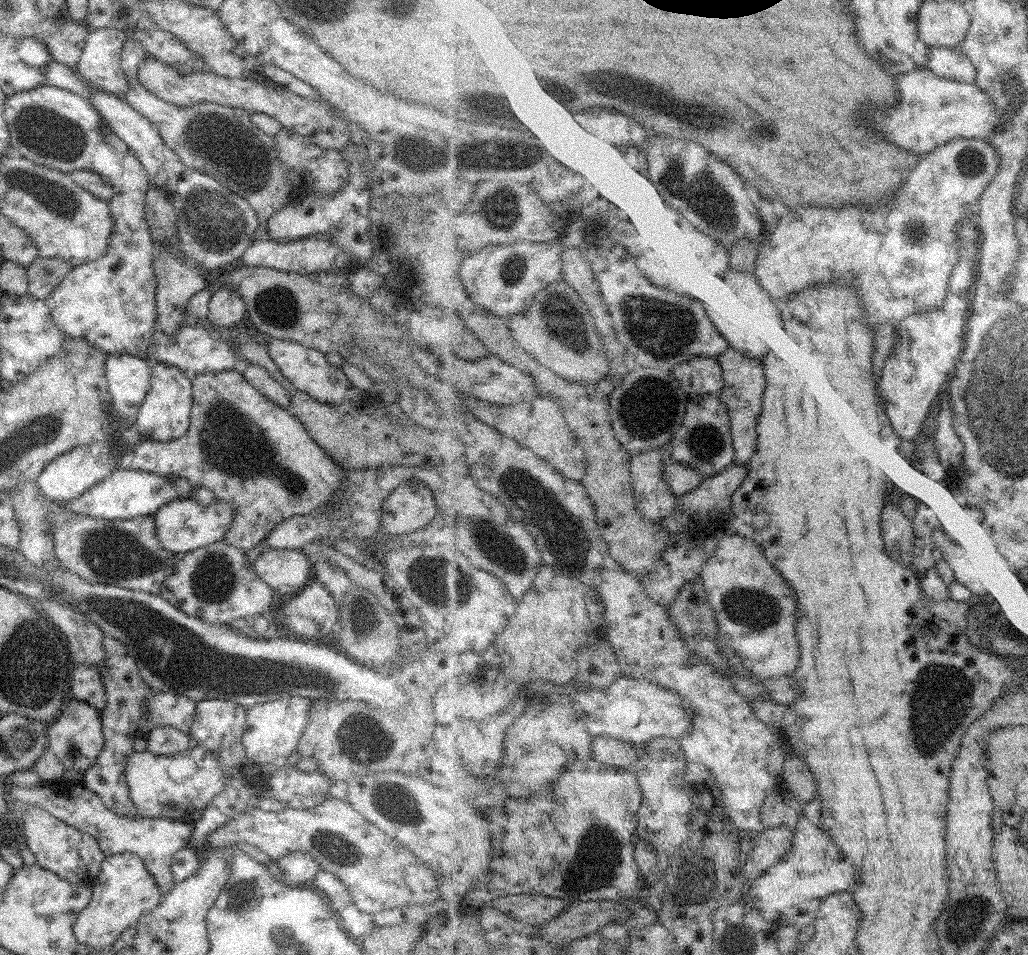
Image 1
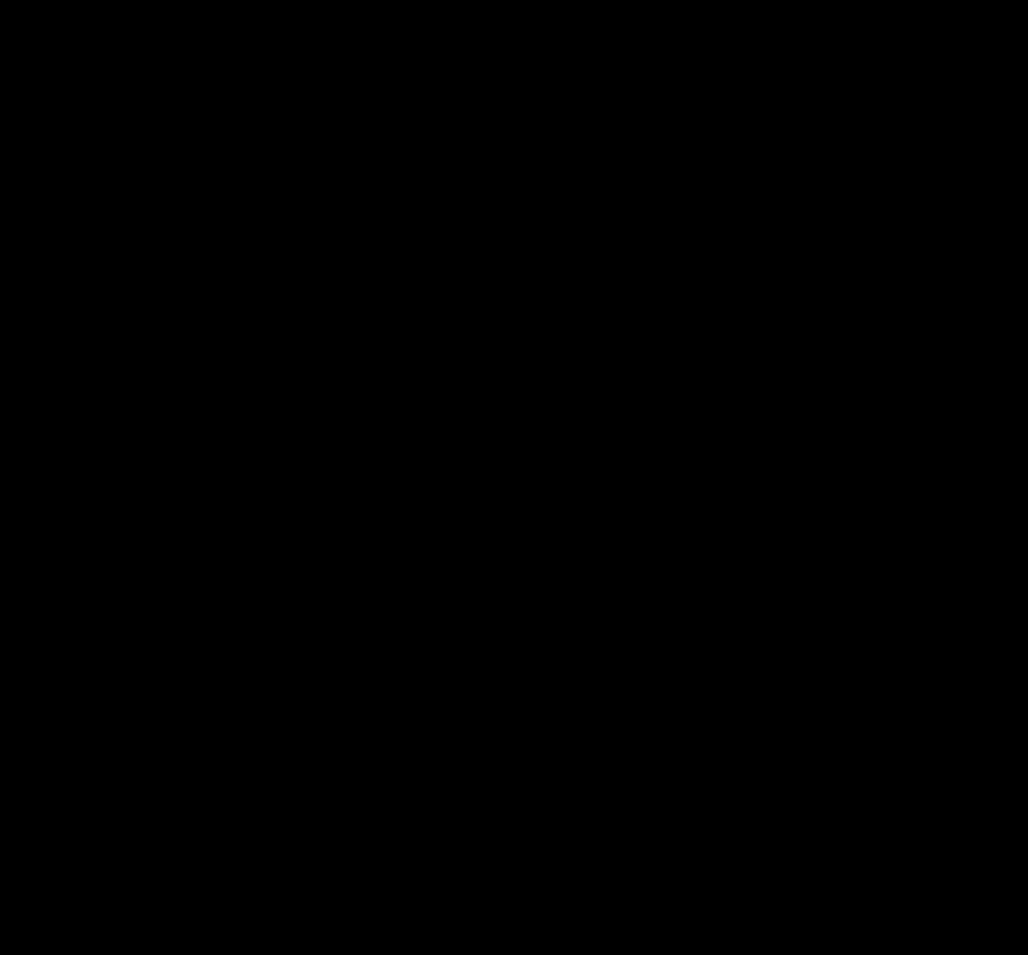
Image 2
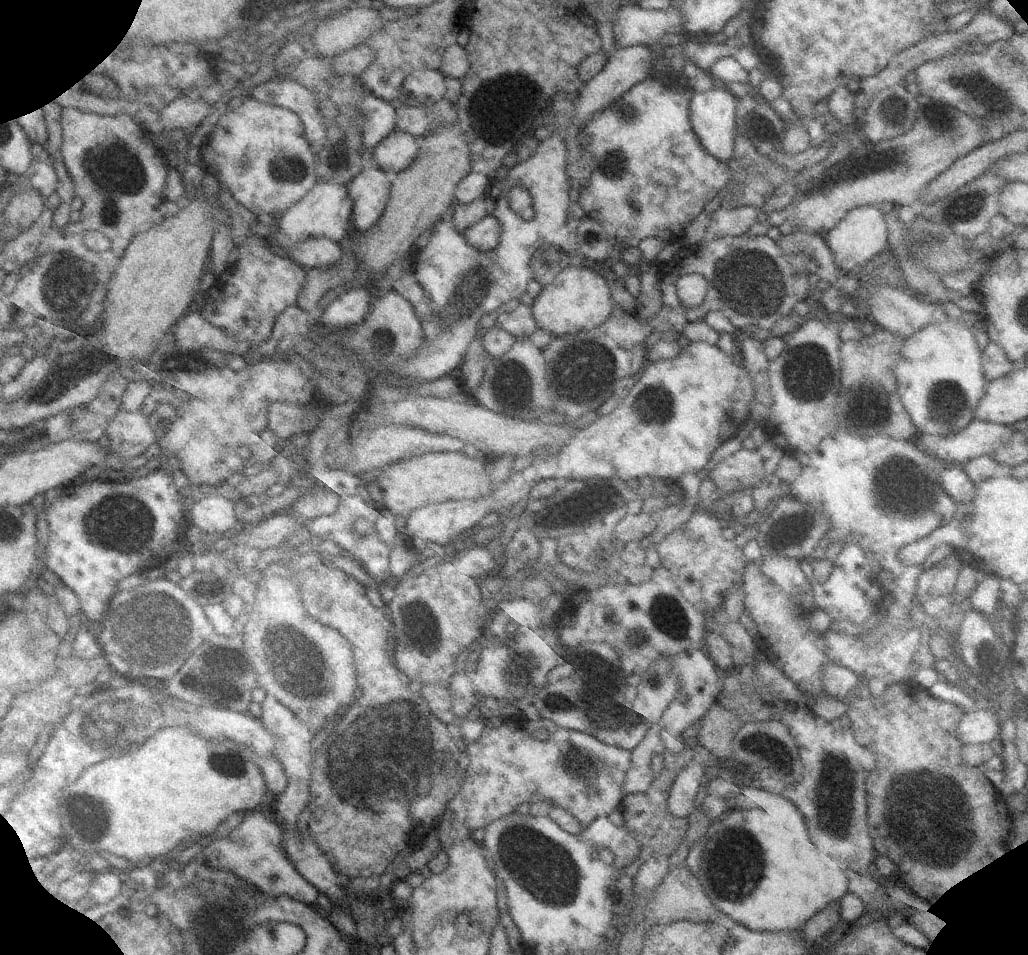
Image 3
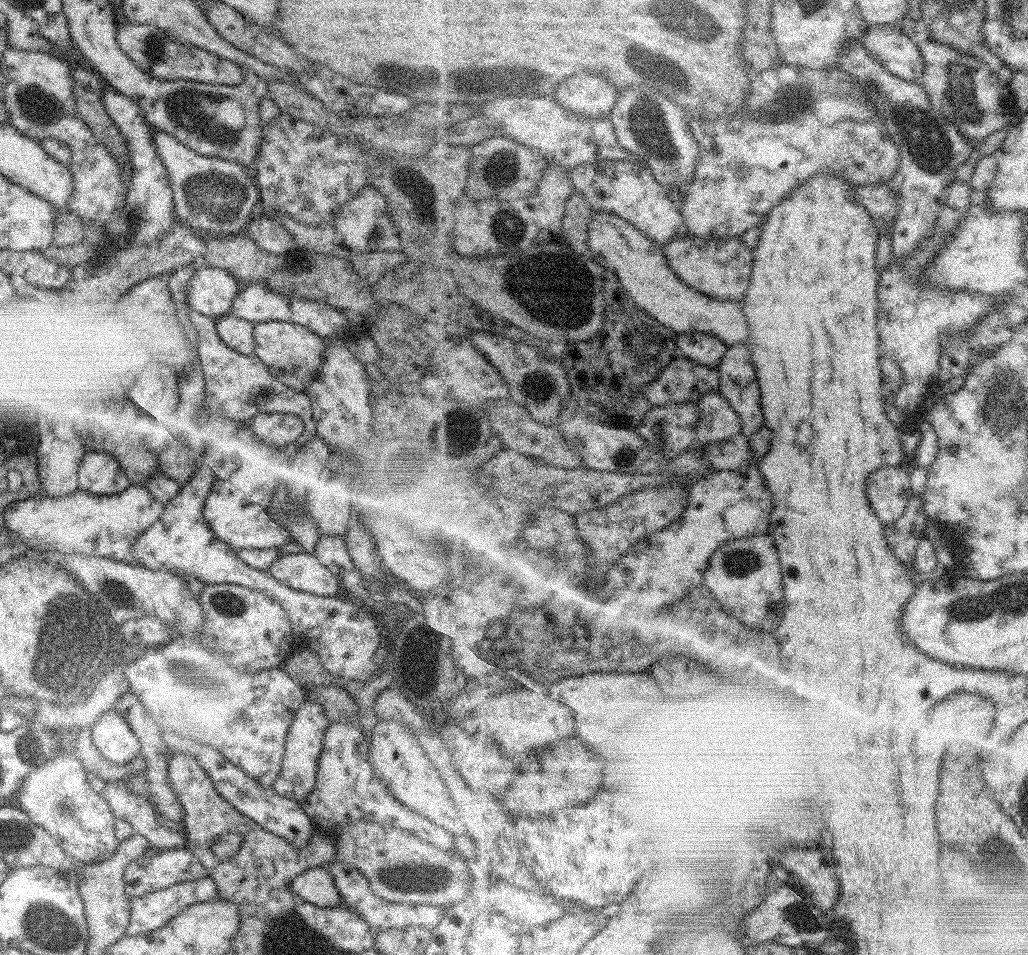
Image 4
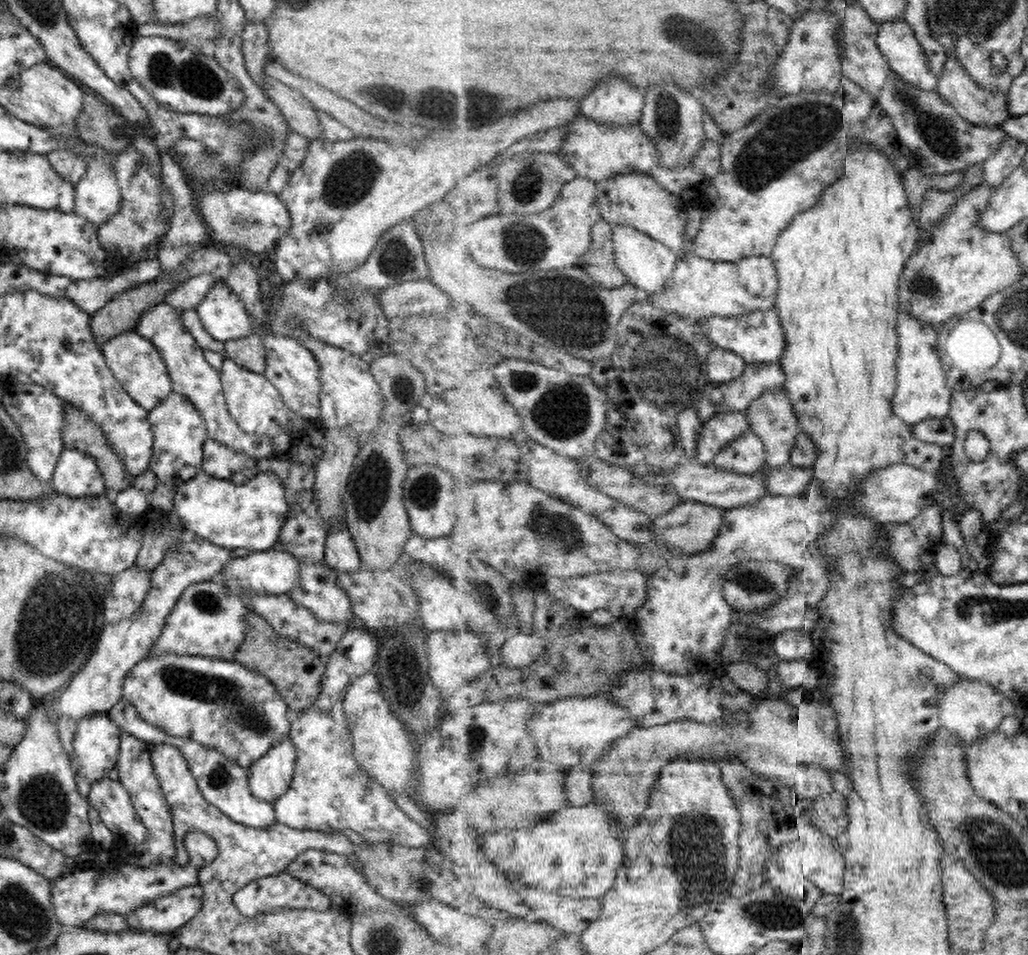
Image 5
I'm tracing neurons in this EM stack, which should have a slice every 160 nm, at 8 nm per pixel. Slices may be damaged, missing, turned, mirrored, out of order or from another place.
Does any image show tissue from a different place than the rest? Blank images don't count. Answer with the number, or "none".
3

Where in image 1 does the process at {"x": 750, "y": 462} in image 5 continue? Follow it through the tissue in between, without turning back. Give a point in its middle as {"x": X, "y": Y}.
{"x": 705, "y": 441}

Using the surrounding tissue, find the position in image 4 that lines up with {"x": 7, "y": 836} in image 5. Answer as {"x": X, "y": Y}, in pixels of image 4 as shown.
{"x": 27, "y": 838}

